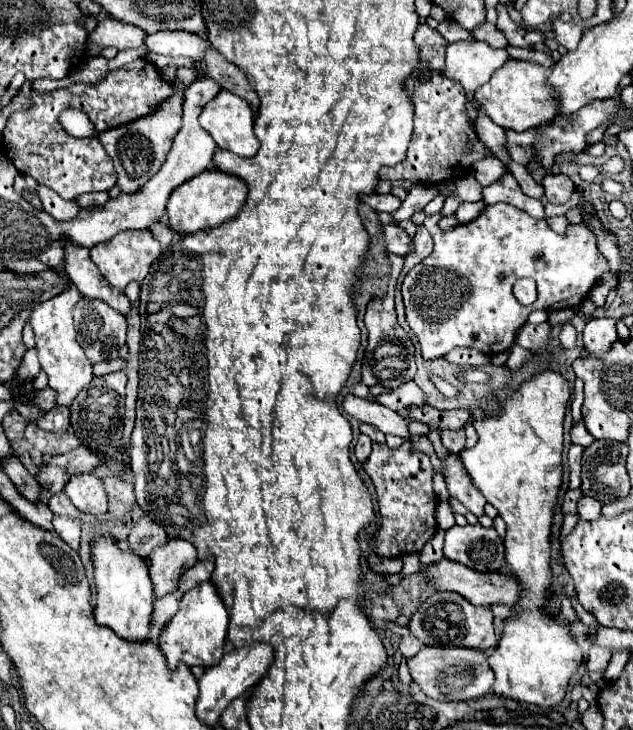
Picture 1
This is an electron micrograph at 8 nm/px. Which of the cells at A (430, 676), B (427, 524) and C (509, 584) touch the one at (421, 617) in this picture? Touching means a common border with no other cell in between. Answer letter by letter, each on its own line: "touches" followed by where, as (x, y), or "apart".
A: touches (457, 646)
B: apart
C: touches (463, 597)

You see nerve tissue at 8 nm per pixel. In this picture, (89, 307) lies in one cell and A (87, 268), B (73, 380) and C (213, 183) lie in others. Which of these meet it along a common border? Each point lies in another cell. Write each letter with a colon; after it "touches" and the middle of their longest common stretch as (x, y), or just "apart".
A: touches (105, 302)
B: touches (76, 332)
C: apart

